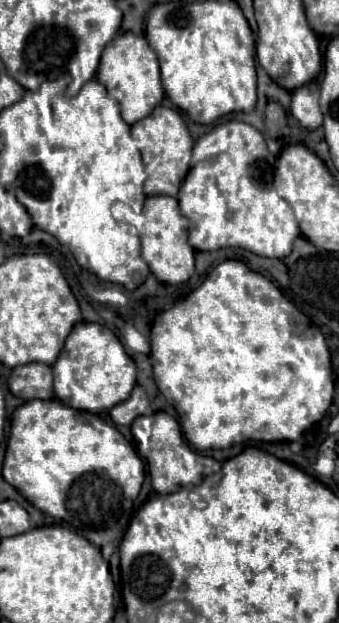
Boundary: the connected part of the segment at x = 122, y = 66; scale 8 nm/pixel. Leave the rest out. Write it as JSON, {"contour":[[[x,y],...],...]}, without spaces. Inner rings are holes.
{"contour":[[[122,32],[110,42],[110,46],[106,46],[106,50],[102,52],[102,58],[100,58],[98,80],[106,86],[108,94],[120,102],[122,118],[128,124],[134,124],[134,122],[146,118],[150,114],[150,110],[154,110],[154,106],[158,106],[164,98],[156,52],[148,46],[148,42],[142,34]]]}

